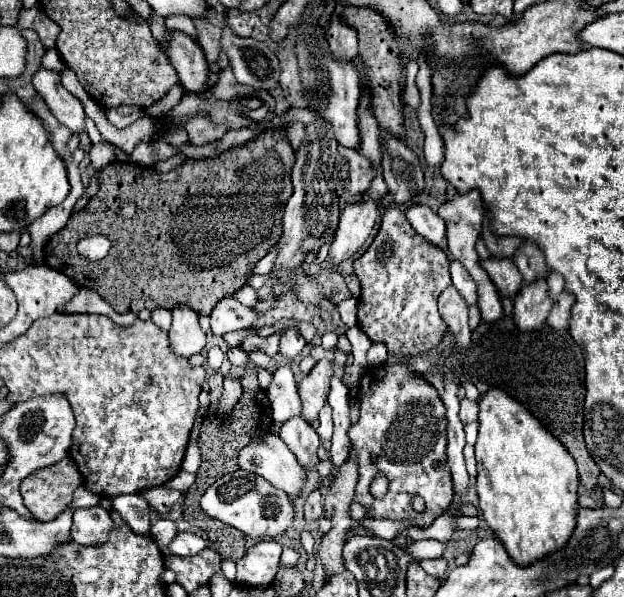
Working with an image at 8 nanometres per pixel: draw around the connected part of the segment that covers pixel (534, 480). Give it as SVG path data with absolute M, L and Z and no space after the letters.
M489 391L481 395L479 409L479 437L475 443L479 507L485 523L503 543L513 563L519 567L529 567L541 559L547 559L557 549L563 549L577 527L577 467L567 449L563 449L563 445L507 393Z

